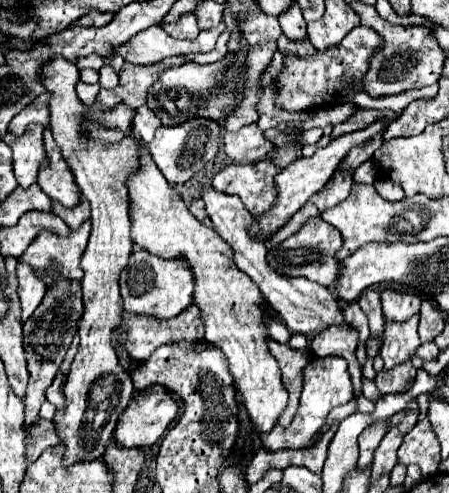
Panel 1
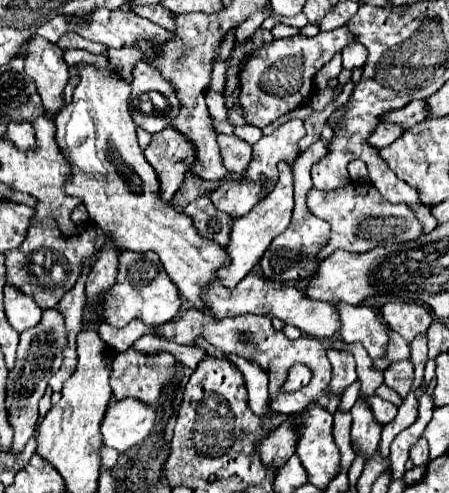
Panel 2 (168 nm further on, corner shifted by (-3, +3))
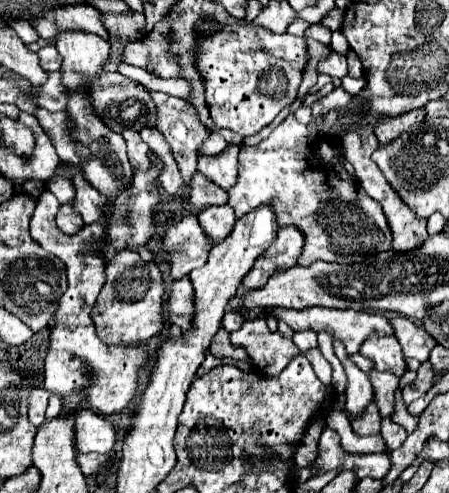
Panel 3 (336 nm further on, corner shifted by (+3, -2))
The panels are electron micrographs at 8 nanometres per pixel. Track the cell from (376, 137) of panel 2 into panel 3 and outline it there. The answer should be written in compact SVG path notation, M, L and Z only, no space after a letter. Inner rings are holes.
M414 109L398 117L380 117L374 125L374 135L378 137L378 143L390 143L402 131L408 131L414 123L424 121L424 117L426 117L426 109Z

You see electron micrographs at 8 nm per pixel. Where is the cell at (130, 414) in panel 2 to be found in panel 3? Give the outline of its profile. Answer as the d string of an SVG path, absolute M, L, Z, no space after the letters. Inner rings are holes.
M78 409L74 413L74 441L78 453L108 453L116 443L116 431L108 419Z

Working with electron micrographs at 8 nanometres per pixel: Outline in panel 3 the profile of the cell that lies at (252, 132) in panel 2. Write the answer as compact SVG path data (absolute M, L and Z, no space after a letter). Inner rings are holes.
M212 133L212 135L198 147L198 155L218 155L218 153L222 153L222 149L224 149L226 145L228 145L228 143L222 139L222 135Z

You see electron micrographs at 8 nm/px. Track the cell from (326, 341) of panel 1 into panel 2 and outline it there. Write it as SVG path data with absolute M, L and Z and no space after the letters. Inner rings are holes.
M334 340L332 348L336 350L346 350L354 356L356 360L356 374L358 374L358 382L360 382L360 394L362 396L372 396L374 390L384 382L382 372L372 368L372 360L368 358L368 352L364 350L364 346L356 344L346 344L342 340Z

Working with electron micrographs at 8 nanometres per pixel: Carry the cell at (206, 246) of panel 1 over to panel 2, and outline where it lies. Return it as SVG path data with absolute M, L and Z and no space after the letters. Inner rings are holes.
M74 66L80 74L80 84L74 90L74 100L56 116L56 144L64 154L66 162L70 164L70 178L66 178L64 190L68 196L82 198L90 220L102 228L106 234L116 238L116 244L122 250L134 252L156 252L160 262L164 264L170 280L176 284L180 294L194 304L194 308L208 312L208 304L202 298L204 286L216 280L216 270L220 266L228 266L228 252L218 242L210 242L204 238L192 218L180 212L174 204L164 202L160 198L160 180L158 174L152 170L144 152L138 144L136 136L136 122L130 112L130 84L118 80L112 70L96 70L92 66Z

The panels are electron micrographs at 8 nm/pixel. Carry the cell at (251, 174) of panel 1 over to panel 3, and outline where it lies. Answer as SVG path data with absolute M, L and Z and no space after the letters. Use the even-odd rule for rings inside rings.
M230 205L208 207L202 213L198 213L198 223L206 231L206 235L210 235L212 245L216 245L216 243L220 243L222 239L226 239L230 235L230 231L236 223L234 209Z

